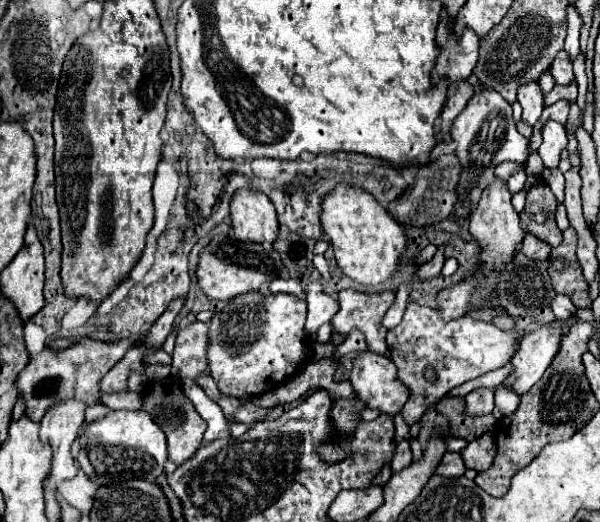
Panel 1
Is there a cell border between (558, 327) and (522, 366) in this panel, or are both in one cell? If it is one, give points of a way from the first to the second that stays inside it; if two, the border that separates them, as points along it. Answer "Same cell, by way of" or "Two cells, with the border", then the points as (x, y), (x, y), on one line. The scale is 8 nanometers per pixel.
Same cell, by way of (546, 345)

